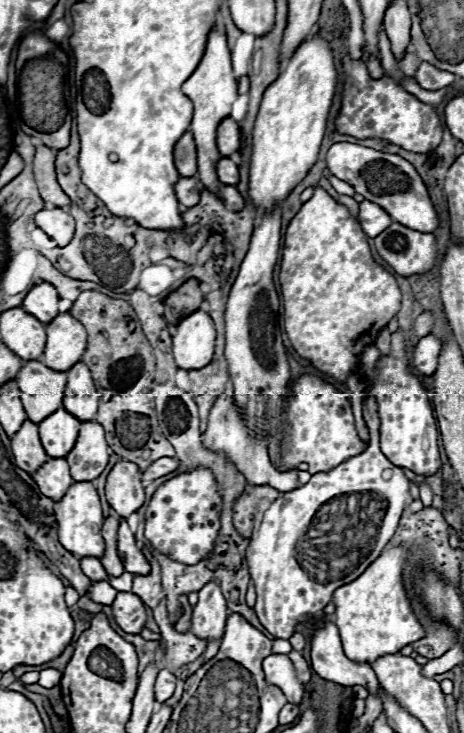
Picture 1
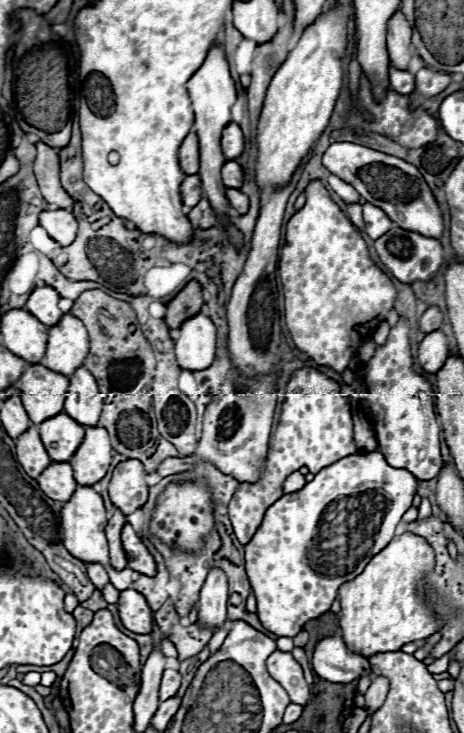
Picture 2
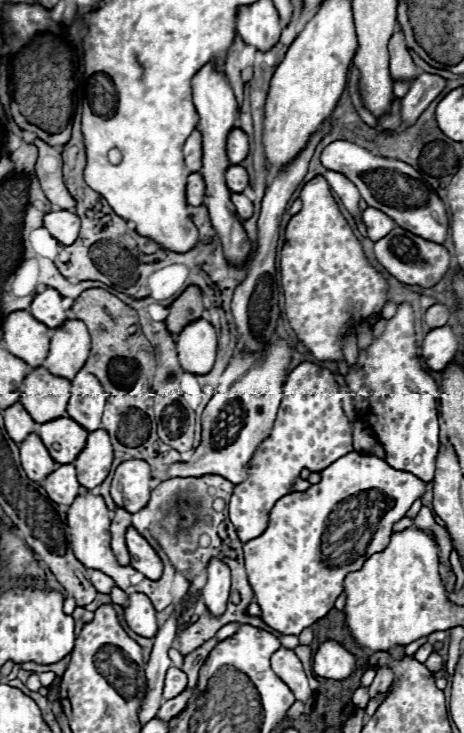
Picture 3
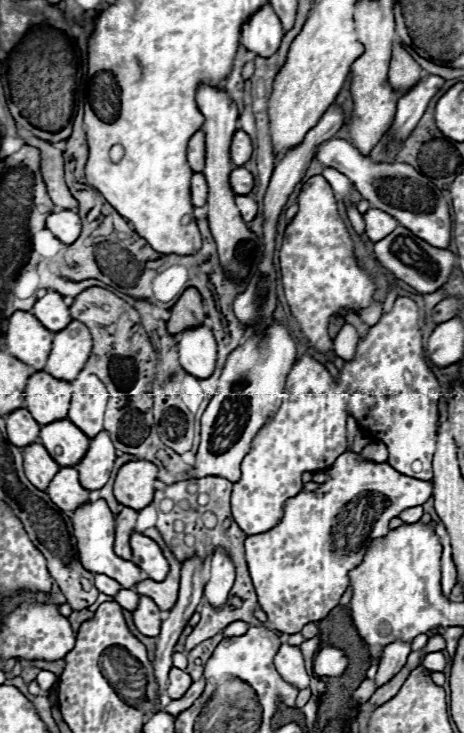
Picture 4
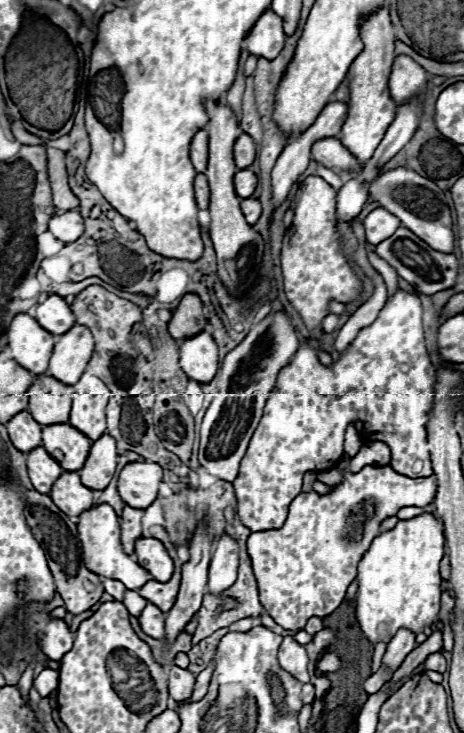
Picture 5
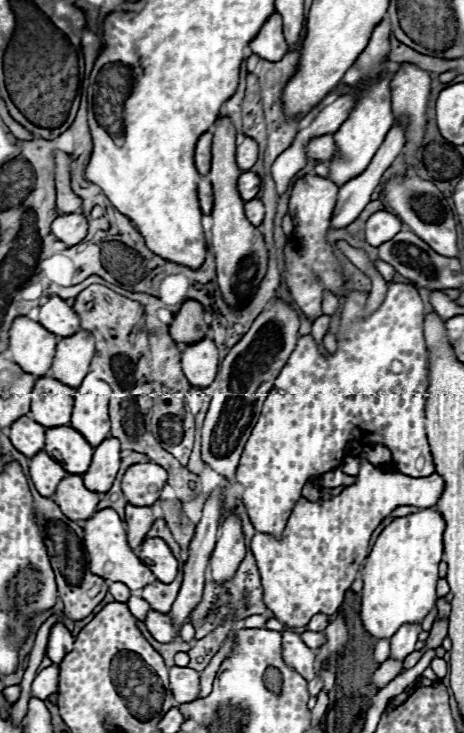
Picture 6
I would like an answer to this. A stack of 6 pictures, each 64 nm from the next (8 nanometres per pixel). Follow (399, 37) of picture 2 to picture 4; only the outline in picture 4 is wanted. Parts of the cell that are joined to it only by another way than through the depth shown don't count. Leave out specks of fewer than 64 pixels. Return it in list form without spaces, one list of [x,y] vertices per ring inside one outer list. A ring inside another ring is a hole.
[[[400,40],[392,46],[392,60],[390,60],[390,74],[388,82],[392,90],[400,96],[404,96],[408,90],[412,90],[424,76],[424,70],[414,62],[414,58],[400,46]]]

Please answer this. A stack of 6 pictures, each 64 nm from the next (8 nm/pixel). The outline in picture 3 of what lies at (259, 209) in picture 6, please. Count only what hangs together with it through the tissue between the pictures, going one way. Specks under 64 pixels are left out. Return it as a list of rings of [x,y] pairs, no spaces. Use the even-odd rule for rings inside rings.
[[[232,194],[232,202],[236,206],[236,214],[240,216],[240,220],[248,220],[254,212],[252,200],[248,200],[244,194]]]

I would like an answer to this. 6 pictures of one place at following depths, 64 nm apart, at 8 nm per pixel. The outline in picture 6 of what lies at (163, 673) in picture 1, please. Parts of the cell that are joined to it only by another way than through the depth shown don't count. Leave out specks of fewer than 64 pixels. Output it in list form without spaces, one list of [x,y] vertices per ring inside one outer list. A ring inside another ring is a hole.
[[[170,668],[170,688],[178,704],[186,704],[196,700],[196,692],[200,692],[200,672],[194,668]]]

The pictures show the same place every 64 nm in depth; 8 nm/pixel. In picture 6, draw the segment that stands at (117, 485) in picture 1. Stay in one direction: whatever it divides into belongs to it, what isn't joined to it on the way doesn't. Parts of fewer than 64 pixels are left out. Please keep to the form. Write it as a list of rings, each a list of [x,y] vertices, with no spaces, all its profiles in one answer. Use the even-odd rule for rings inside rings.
[[[154,462],[132,464],[122,478],[122,492],[130,504],[152,506],[160,498],[166,480],[168,472]]]

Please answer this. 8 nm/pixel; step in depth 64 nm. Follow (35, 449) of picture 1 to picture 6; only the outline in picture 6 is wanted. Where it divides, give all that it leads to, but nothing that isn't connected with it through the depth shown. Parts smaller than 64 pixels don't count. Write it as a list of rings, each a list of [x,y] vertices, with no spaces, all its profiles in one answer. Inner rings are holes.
[[[40,452],[34,458],[30,458],[30,476],[32,476],[36,490],[42,496],[52,498],[56,494],[60,480],[64,480],[68,472],[56,460],[52,460],[46,452]]]

